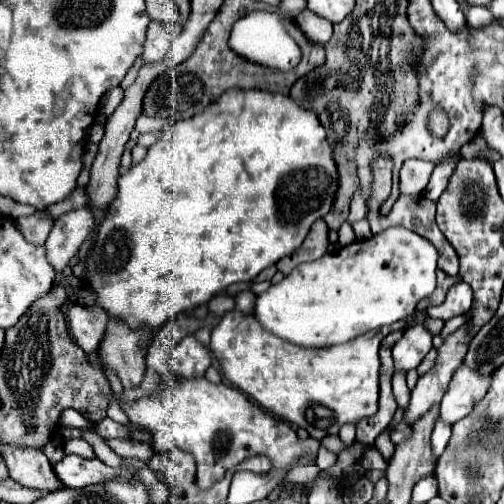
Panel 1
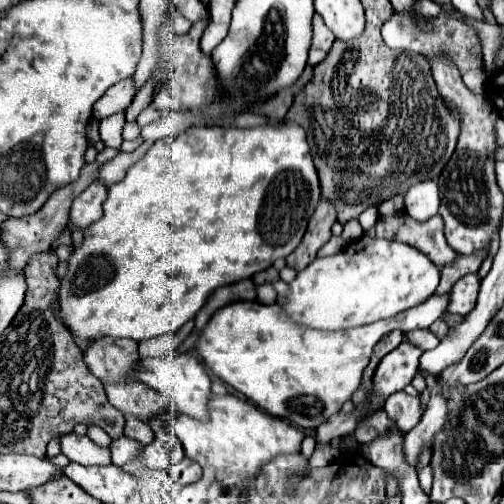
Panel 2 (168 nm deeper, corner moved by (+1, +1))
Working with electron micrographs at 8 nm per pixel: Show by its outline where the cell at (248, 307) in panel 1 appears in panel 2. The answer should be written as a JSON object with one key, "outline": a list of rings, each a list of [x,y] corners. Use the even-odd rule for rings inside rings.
{"outline":[[[268,283],[268,285],[260,285],[260,287],[256,289],[256,293],[258,293],[258,297],[256,297],[258,303],[264,303],[264,305],[270,303],[270,305],[272,305],[272,303],[276,301],[276,291],[272,289],[270,283]]]}

